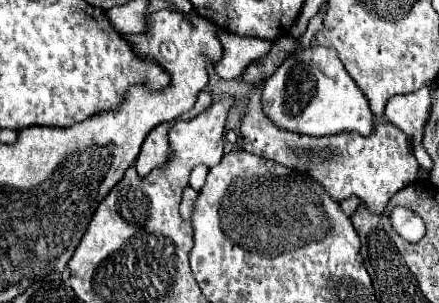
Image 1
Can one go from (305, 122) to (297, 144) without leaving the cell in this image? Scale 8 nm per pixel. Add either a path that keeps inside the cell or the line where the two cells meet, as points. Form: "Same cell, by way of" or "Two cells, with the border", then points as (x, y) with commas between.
Two cells, with the border (262, 89), (262, 108), (269, 121), (272, 121), (273, 125), (276, 125), (279, 129), (313, 137), (326, 137), (352, 132), (359, 134)

